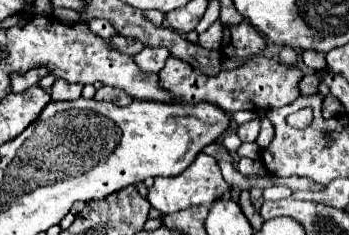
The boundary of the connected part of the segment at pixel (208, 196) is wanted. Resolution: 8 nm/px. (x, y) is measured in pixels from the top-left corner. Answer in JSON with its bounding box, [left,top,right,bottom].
[147,153,231,215]

